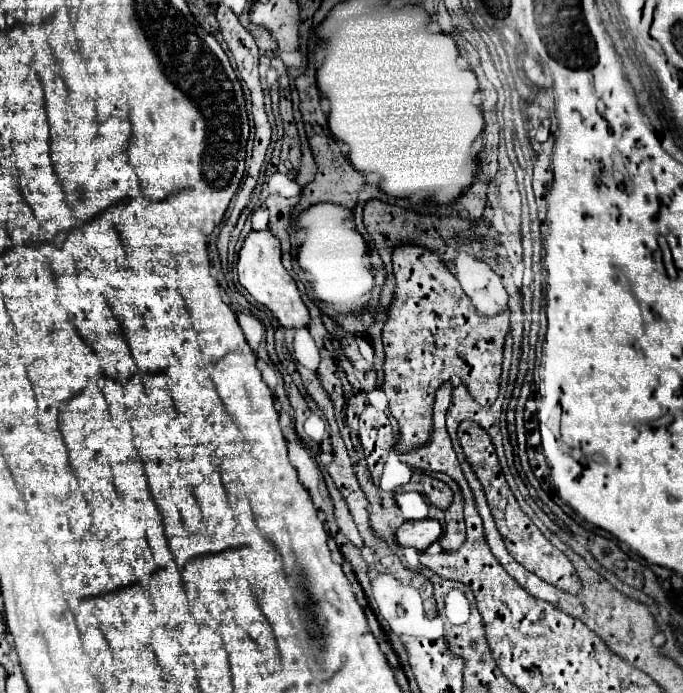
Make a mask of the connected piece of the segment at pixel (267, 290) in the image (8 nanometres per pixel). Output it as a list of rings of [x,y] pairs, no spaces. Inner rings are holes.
[[[269,229],[265,231],[251,231],[239,251],[239,263],[237,263],[239,283],[251,293],[255,301],[265,305],[277,321],[287,329],[299,329],[309,325],[309,311],[299,295],[299,289],[295,285],[295,279],[285,271],[281,265],[281,245],[275,235],[271,235]]]

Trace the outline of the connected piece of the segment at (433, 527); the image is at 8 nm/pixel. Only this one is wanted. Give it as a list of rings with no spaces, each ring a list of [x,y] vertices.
[[[421,519],[421,521],[405,521],[397,529],[397,545],[413,547],[417,551],[425,551],[431,543],[435,543],[441,535],[441,525],[435,519]]]

